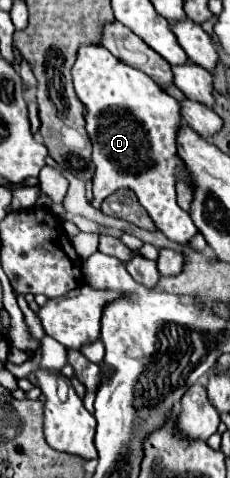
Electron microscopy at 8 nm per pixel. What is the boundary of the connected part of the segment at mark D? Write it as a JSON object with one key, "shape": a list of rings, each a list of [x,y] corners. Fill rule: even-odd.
{"shape":[[[81,45],[73,65],[73,85],[85,105],[87,131],[93,141],[93,201],[95,209],[117,189],[133,189],[139,203],[171,241],[189,243],[197,233],[189,213],[177,205],[175,181],[183,177],[183,161],[177,157],[179,103],[167,95],[143,71],[121,63],[101,45]]]}

